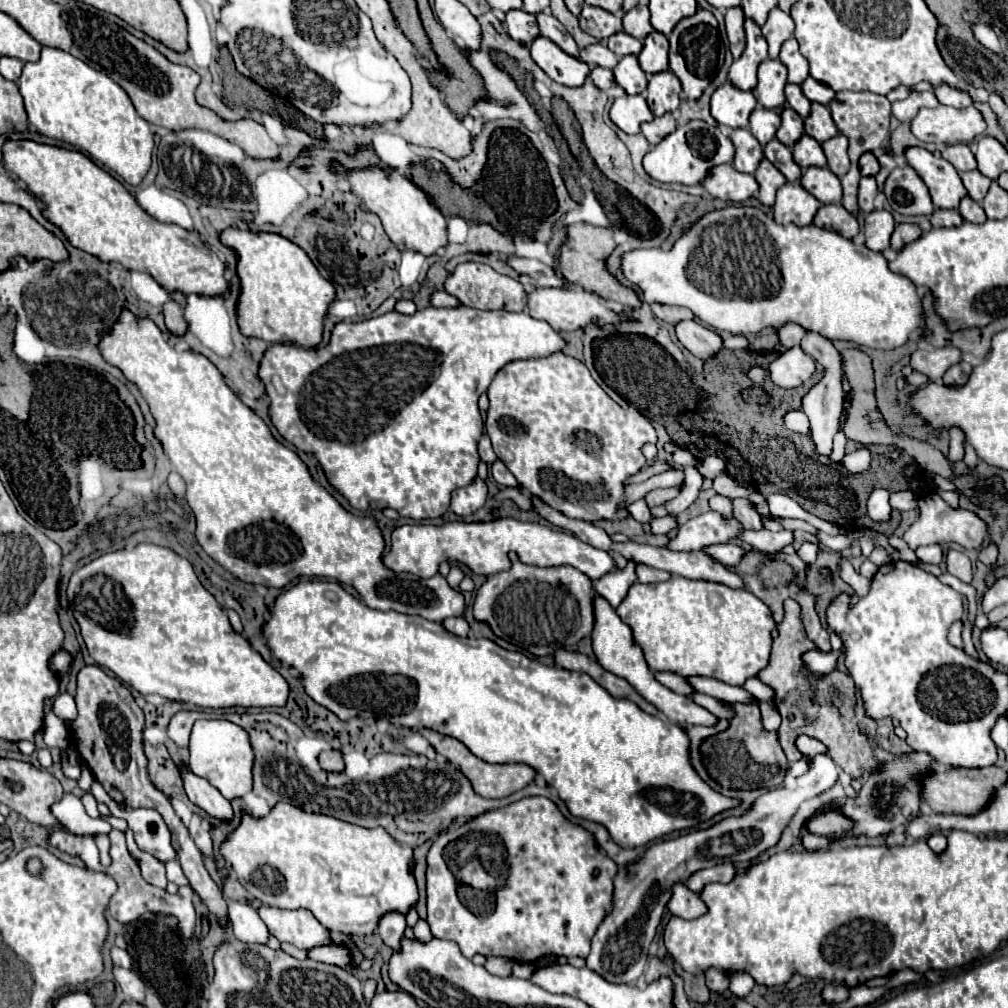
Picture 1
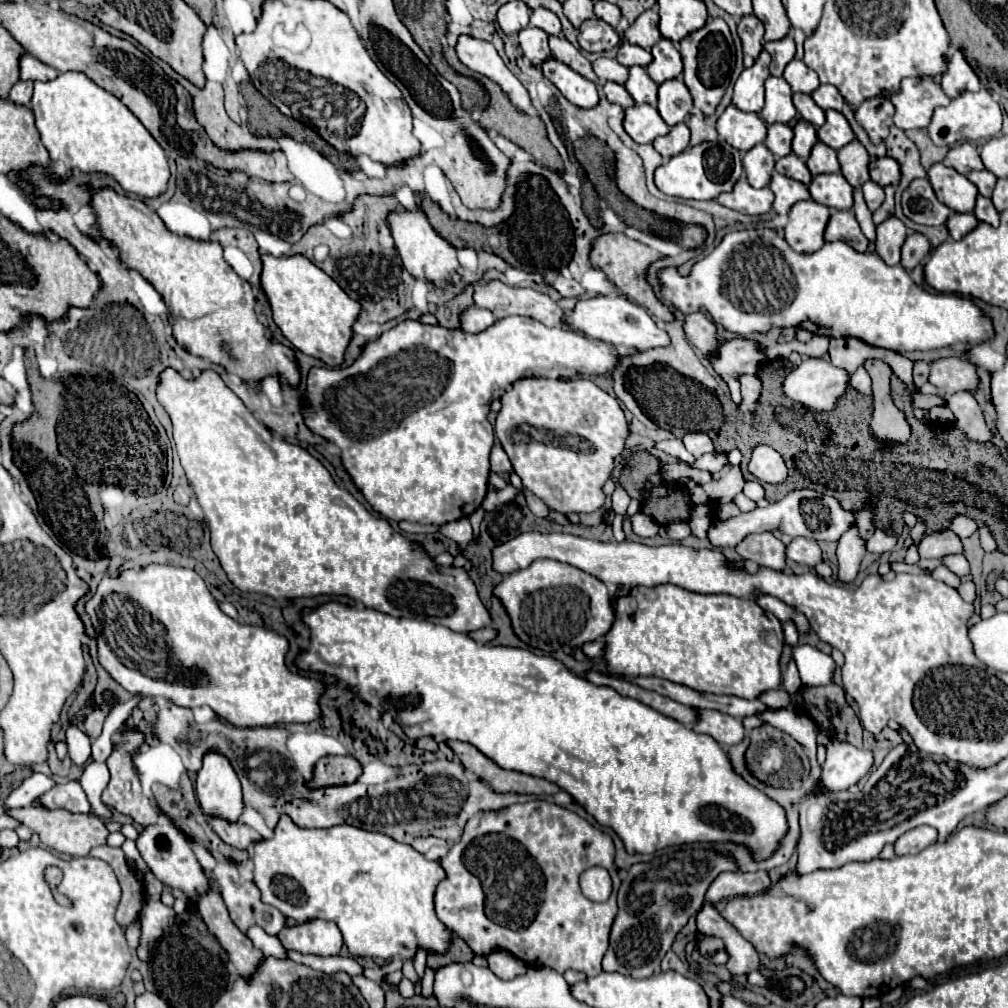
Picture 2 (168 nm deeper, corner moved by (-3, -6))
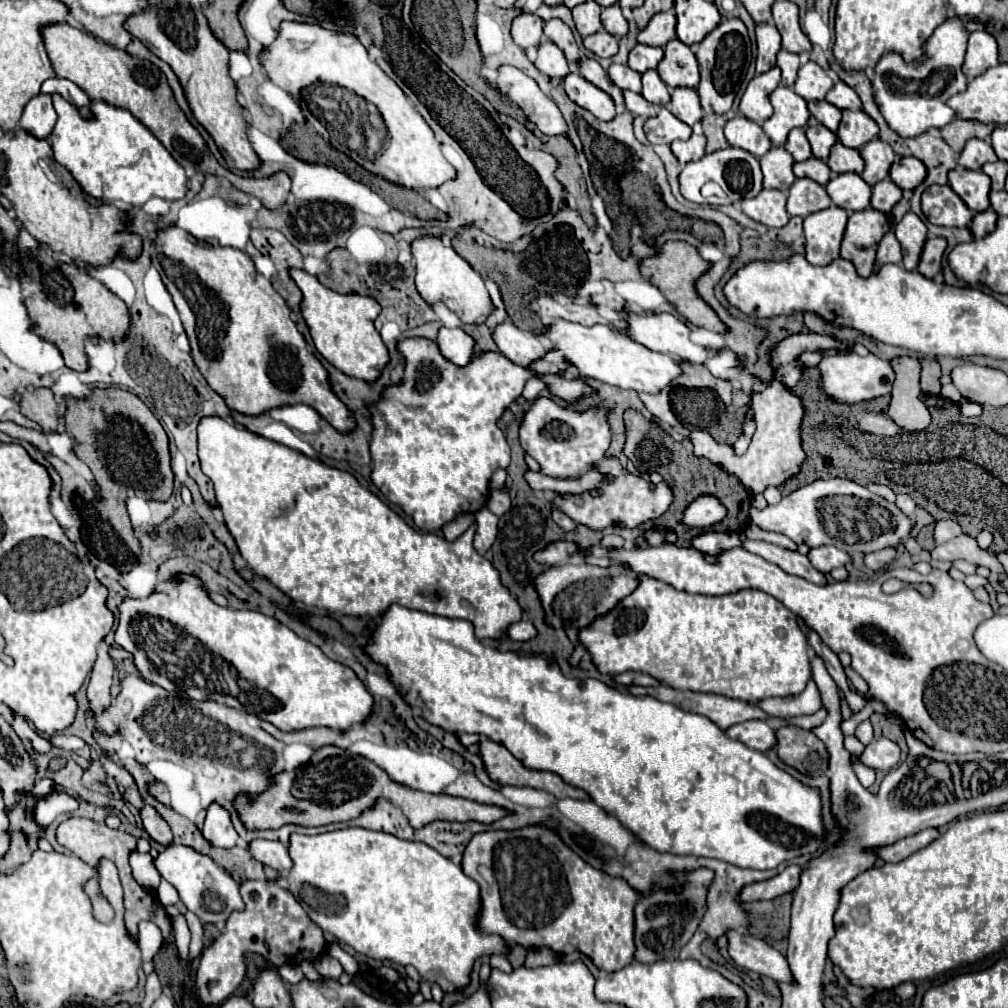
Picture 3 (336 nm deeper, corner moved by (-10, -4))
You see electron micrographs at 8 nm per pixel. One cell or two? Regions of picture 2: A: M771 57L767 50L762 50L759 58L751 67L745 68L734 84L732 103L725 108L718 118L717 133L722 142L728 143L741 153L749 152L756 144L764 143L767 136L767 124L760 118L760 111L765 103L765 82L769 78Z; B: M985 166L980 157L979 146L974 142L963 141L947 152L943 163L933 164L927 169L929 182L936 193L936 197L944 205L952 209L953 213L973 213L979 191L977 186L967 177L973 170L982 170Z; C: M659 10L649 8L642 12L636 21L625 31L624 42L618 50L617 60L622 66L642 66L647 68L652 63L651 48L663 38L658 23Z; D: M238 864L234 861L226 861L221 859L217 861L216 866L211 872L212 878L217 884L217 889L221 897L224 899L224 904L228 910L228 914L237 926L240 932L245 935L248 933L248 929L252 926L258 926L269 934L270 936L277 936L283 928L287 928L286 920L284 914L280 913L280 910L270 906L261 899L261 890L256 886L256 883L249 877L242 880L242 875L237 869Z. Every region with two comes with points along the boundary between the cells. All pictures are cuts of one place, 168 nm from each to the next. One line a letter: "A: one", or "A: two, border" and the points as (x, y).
A: two, border (731, 104), (743, 111), (751, 111), (758, 115)
B: two, border (943, 162), (955, 169), (966, 176)
C: two, border (624, 40), (640, 45), (650, 51)
D: one

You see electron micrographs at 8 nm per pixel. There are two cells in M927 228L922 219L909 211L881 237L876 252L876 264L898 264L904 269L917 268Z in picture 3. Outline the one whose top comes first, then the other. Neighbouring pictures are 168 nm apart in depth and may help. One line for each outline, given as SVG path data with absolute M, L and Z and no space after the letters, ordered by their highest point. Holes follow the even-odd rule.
M909 211L893 225L896 240L902 252L902 267L907 270L917 268L924 241L927 239L927 228L922 219Z
M890 229L881 237L876 252L877 265L889 263L902 265L902 252L893 229Z

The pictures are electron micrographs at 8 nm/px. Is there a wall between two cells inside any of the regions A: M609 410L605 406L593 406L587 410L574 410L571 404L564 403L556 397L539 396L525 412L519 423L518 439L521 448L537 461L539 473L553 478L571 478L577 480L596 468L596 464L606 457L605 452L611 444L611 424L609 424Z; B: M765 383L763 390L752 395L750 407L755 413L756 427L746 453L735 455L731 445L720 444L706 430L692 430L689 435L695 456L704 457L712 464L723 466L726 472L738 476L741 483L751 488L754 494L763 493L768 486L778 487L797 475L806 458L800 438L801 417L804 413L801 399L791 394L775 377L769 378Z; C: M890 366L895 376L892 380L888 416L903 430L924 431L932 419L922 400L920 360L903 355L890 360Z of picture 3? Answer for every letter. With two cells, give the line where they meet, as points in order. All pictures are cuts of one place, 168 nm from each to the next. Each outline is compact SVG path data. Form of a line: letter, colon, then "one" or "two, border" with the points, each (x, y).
A: one
B: one
C: one

